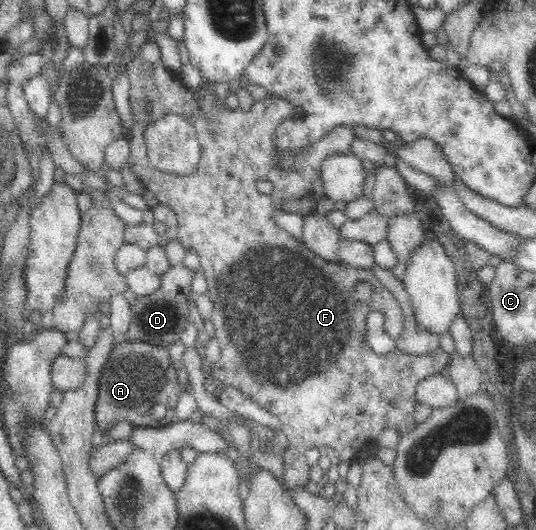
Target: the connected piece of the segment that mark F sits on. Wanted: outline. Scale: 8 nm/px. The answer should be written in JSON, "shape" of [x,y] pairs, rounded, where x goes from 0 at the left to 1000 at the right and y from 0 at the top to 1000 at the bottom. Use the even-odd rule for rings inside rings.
{"shape":[[[265,79],[256,83],[250,104],[252,115],[274,115],[274,121],[285,125],[284,142],[276,153],[265,157],[243,157],[241,174],[241,198],[248,215],[248,236],[246,236],[246,258],[241,266],[243,274],[243,294],[239,296],[241,319],[248,325],[248,330],[267,345],[272,357],[282,360],[289,368],[297,385],[308,385],[315,389],[326,402],[332,421],[330,451],[338,460],[353,474],[364,472],[373,487],[373,502],[381,513],[382,525],[388,536],[388,557],[394,564],[397,577],[396,609],[399,613],[399,638],[405,640],[412,660],[410,675],[405,685],[396,692],[396,708],[401,708],[401,715],[410,726],[435,730],[446,736],[461,753],[466,753],[472,760],[479,762],[483,770],[513,783],[526,798],[524,813],[534,819],[539,832],[537,845],[528,847],[528,913],[543,923],[567,923],[569,913],[576,900],[578,879],[573,875],[569,855],[576,847],[608,847],[619,843],[625,851],[627,862],[640,874],[655,874],[662,862],[662,855],[681,843],[681,840],[692,836],[692,832],[703,828],[705,821],[726,808],[741,808],[748,821],[756,821],[774,809],[780,800],[774,796],[772,772],[782,760],[776,753],[776,730],[795,713],[808,704],[819,704],[838,681],[838,668],[826,662],[821,655],[812,664],[797,670],[759,670],[757,666],[729,666],[722,670],[703,670],[685,647],[685,613],[683,604],[692,587],[711,587],[718,594],[718,623],[728,636],[741,640],[746,628],[752,625],[752,583],[741,574],[741,566],[726,555],[726,549],[718,547],[711,540],[711,532],[700,525],[696,508],[662,508],[651,506],[647,500],[634,498],[629,492],[610,494],[606,489],[593,485],[584,474],[576,472],[576,466],[569,464],[563,453],[554,453],[543,445],[537,436],[532,436],[526,428],[521,428],[509,417],[509,400],[515,400],[519,387],[526,385],[532,377],[543,374],[560,374],[562,370],[582,370],[584,342],[597,332],[599,309],[606,304],[608,296],[629,292],[629,291],[655,291],[655,274],[659,274],[659,262],[662,262],[660,242],[625,242],[618,251],[612,251],[608,258],[599,264],[590,277],[573,277],[569,283],[558,285],[556,292],[549,296],[549,317],[535,321],[535,317],[521,317],[517,313],[517,294],[513,294],[513,247],[521,236],[528,234],[537,221],[549,211],[549,202],[534,189],[522,183],[502,181],[491,189],[476,191],[468,206],[463,211],[446,208],[427,208],[418,200],[418,192],[409,189],[399,175],[384,168],[371,168],[371,172],[356,172],[349,168],[330,147],[326,136],[308,126],[300,113],[300,98],[293,79]],[[369,181],[375,181],[375,194],[368,192]],[[317,215],[336,217],[343,221],[356,236],[360,236],[366,247],[366,257],[373,266],[373,298],[368,308],[368,315],[360,326],[353,330],[315,330],[304,326],[295,319],[289,319],[278,304],[276,291],[272,289],[272,270],[265,257],[271,238],[285,232],[291,225]],[[487,338],[496,338],[502,345],[507,345],[507,357],[502,366],[483,362],[479,357],[479,345]],[[690,532],[696,543],[698,557],[701,562],[690,570],[679,574],[668,562],[657,557],[660,540],[664,534]]]}

